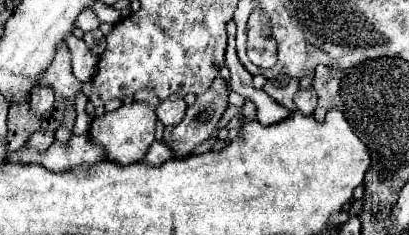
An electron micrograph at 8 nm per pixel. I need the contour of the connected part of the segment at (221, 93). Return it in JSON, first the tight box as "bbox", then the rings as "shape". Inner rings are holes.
{"bbox":[168,77,228,157],"shape":[[[216,77],[210,89],[198,95],[196,103],[186,109],[182,123],[172,129],[172,141],[168,147],[174,151],[174,155],[186,157],[196,145],[206,141],[228,105],[228,85]]]}

